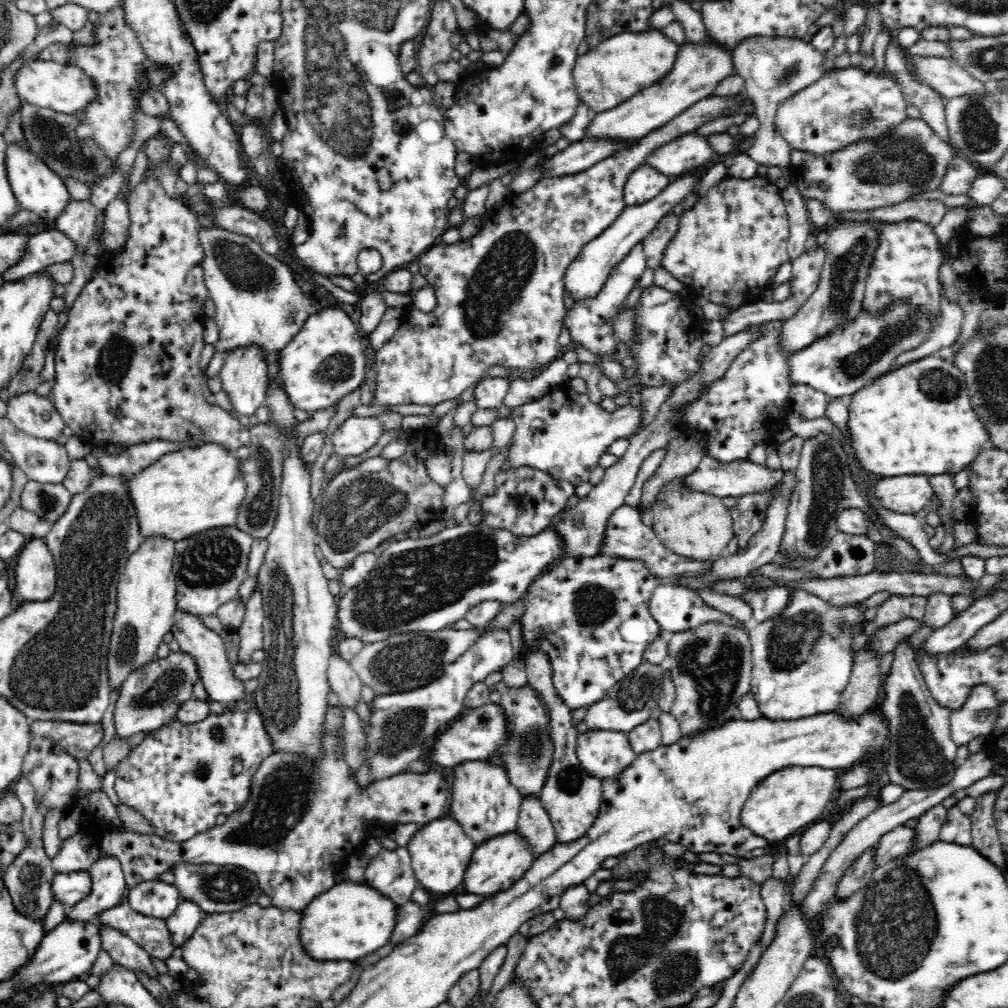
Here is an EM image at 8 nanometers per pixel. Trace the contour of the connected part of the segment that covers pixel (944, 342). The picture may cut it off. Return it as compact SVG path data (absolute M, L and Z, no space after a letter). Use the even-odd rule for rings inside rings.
M941 296L941 312L938 316L938 324L933 328L928 339L918 348L906 350L894 358L892 366L886 373L895 371L906 363L933 356L944 346L952 346L960 336L960 320L964 320L964 310L956 302L946 302L946 297Z

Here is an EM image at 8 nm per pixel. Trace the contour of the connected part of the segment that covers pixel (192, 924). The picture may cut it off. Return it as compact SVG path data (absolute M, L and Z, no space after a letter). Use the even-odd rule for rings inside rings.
M180 901L178 908L172 916L165 920L167 930L171 937L172 956L181 958L182 948L194 935L206 914L199 910L198 905L192 901Z

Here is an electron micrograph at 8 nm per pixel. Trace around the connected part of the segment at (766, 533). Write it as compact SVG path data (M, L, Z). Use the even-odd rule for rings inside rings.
M786 471L785 476L781 480L782 492L778 492L776 500L770 504L764 526L752 536L748 544L742 550L739 550L736 554L722 556L722 558L715 560L716 562L711 564L711 568L707 569L702 575L693 575L692 577L690 577L690 575L688 577L686 577L686 575L672 576L672 581L674 581L673 584L682 585L696 592L714 591L713 588L716 583L746 579L750 574L758 571L762 566L769 565L779 552L780 544L783 539L785 520L788 515L791 495L793 494L794 482L796 482L795 472Z

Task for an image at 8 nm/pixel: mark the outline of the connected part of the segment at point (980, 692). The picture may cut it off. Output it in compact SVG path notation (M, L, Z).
M974 687L963 706L951 712L949 721L952 740L962 746L979 736L987 737L996 718L996 706L994 689Z

